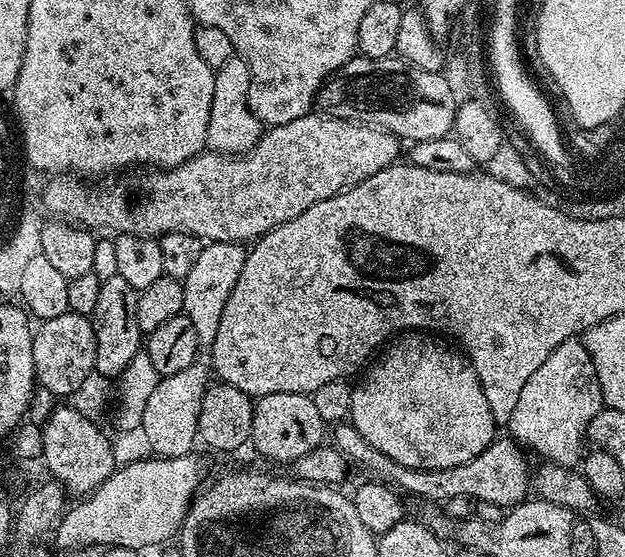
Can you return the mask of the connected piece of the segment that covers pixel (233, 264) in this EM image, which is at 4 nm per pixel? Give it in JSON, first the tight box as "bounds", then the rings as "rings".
{"bounds":[182,241,247,350],"rings":[[[212,241],[204,244],[197,264],[187,277],[182,278],[185,295],[183,313],[197,331],[200,350],[210,350],[213,339],[217,339],[217,326],[221,324],[221,311],[225,311],[225,299],[229,299],[229,291],[233,291],[233,283],[237,283],[237,275],[241,275],[246,258],[247,249],[240,242]]]}

